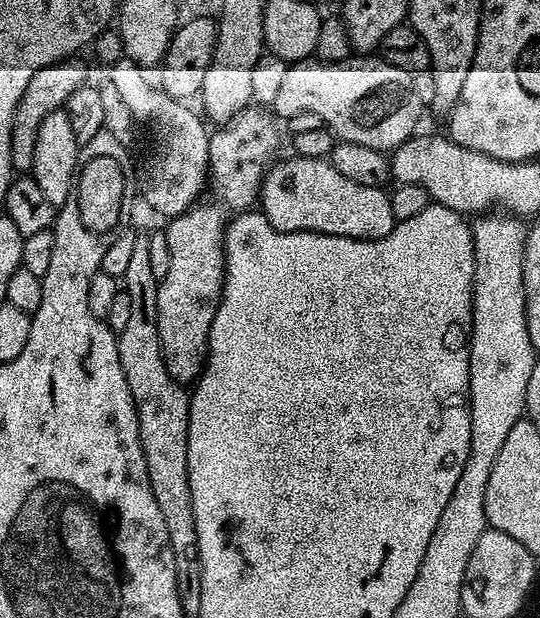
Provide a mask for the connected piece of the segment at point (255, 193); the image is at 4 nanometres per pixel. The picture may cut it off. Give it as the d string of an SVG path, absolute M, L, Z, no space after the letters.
M251 105L246 110L241 111L234 120L225 125L219 126L217 130L210 136L210 169L208 172L208 191L209 194L214 194L214 200L211 203L199 201L193 207L189 207L183 215L175 215L169 220L170 223L164 228L164 234L168 241L168 273L164 273L164 277L158 284L158 332L160 333L160 345L164 353L164 365L168 369L168 373L177 383L183 385L190 385L197 380L198 376L202 374L203 367L206 366L206 357L210 345L210 330L212 329L212 321L216 317L216 309L222 300L222 286L226 280L226 225L230 222L235 213L241 213L251 210L252 205L259 202L262 194L262 178L266 176L267 171L270 170L272 164L275 162L276 154L274 150L278 147L278 131L274 128L276 119L273 114L267 113L265 110L259 109L257 106Z

